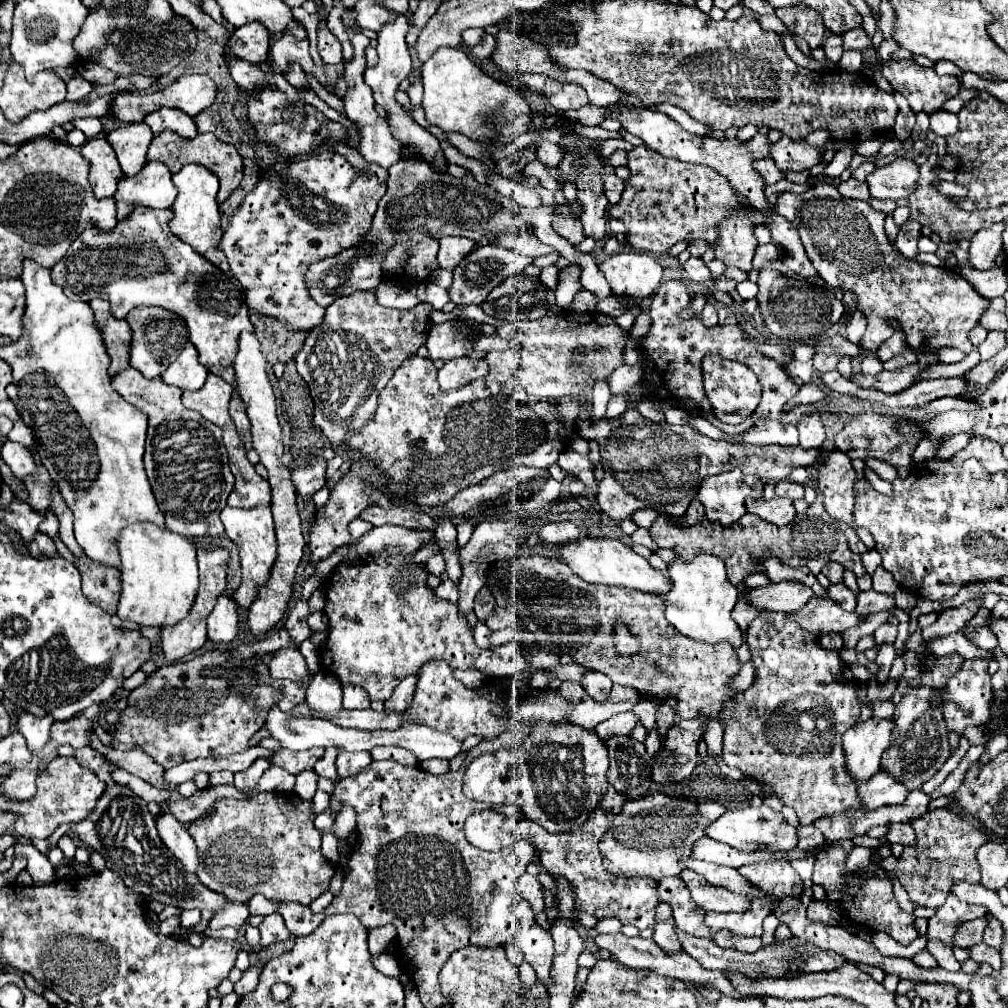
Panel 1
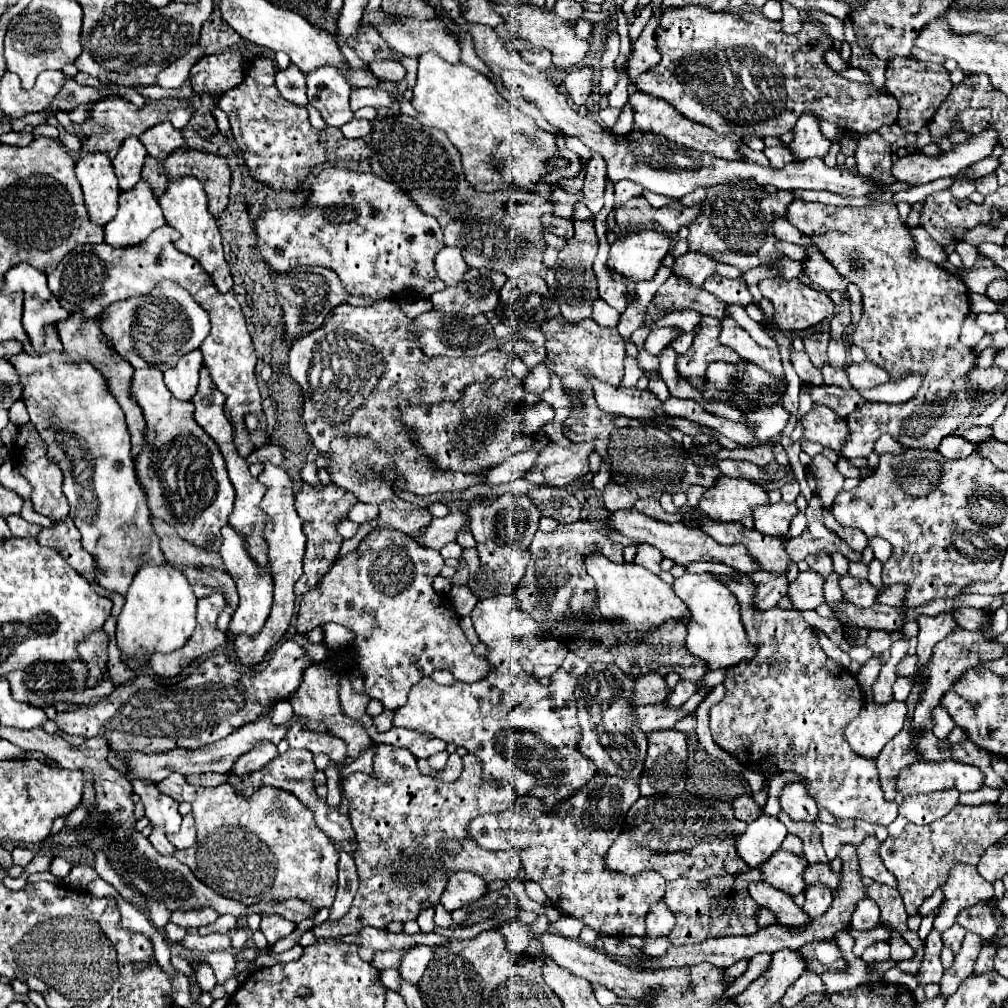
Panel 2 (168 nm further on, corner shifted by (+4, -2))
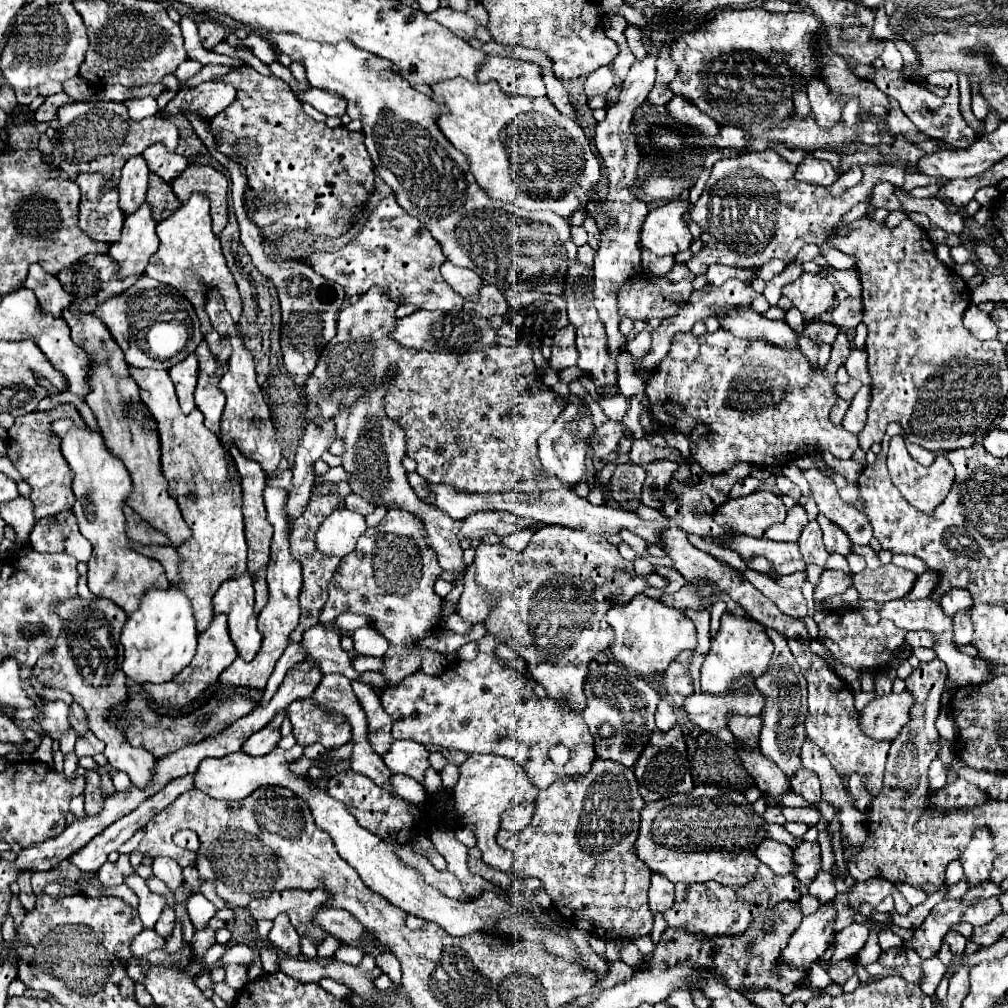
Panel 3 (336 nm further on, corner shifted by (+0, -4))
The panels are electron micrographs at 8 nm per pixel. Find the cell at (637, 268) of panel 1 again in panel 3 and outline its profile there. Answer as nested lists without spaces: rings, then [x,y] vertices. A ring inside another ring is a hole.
[[[672,200],[652,210],[640,230],[640,250],[656,256],[674,256],[678,252],[686,252],[690,248],[692,234],[682,216],[688,212],[688,208],[690,204],[686,200]]]

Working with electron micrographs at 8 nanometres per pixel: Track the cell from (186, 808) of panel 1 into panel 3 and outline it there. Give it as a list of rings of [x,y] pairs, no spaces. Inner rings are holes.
[[[178,830],[174,834],[174,842],[180,848],[186,848],[190,852],[196,852],[198,850],[198,838],[196,838],[196,832],[192,832],[192,830]]]

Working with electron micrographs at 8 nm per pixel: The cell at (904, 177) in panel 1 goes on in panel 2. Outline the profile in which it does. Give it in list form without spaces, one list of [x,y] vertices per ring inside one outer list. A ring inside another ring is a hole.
[[[986,128],[984,132],[980,134],[972,134],[964,144],[954,144],[950,150],[946,152],[940,152],[938,156],[926,156],[922,152],[912,152],[904,158],[900,158],[894,168],[892,168],[892,174],[896,180],[904,180],[904,182],[910,182],[910,184],[928,184],[932,180],[938,180],[938,178],[946,178],[946,176],[956,176],[960,174],[962,170],[966,170],[968,166],[972,166],[974,162],[980,162],[984,158],[988,158],[994,150],[994,146],[998,144],[998,132],[994,128]]]

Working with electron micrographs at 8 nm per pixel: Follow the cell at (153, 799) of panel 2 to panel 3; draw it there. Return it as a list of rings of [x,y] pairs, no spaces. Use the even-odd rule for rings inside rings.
[[[80,596],[58,604],[56,612],[64,620],[64,630],[58,638],[56,648],[52,654],[42,656],[34,666],[34,676],[40,684],[50,688],[60,688],[72,694],[74,702],[78,702],[86,716],[90,730],[104,740],[106,750],[104,756],[108,758],[110,766],[122,770],[130,776],[136,788],[148,788],[152,784],[152,766],[156,766],[156,758],[148,754],[144,748],[134,748],[126,742],[122,730],[116,726],[108,726],[104,720],[108,708],[112,704],[124,702],[128,694],[126,674],[122,672],[122,644],[120,644],[120,630],[126,622],[126,612],[120,610],[112,600],[82,600]]]

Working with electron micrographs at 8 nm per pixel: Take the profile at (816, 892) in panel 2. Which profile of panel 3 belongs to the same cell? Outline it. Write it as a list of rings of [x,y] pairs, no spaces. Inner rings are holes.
[[[818,872],[816,880],[812,882],[812,886],[808,886],[808,892],[812,896],[816,896],[820,900],[820,904],[828,904],[832,902],[832,898],[836,896],[836,886],[834,886],[834,876],[830,872]]]

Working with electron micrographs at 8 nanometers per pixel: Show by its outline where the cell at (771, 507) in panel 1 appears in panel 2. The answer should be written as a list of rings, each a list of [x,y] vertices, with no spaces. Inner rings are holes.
[[[778,502],[778,504],[768,504],[768,508],[756,508],[756,530],[768,536],[782,536],[788,532],[790,528],[790,520],[794,518],[794,514],[798,512],[796,504],[786,504],[786,502]]]

